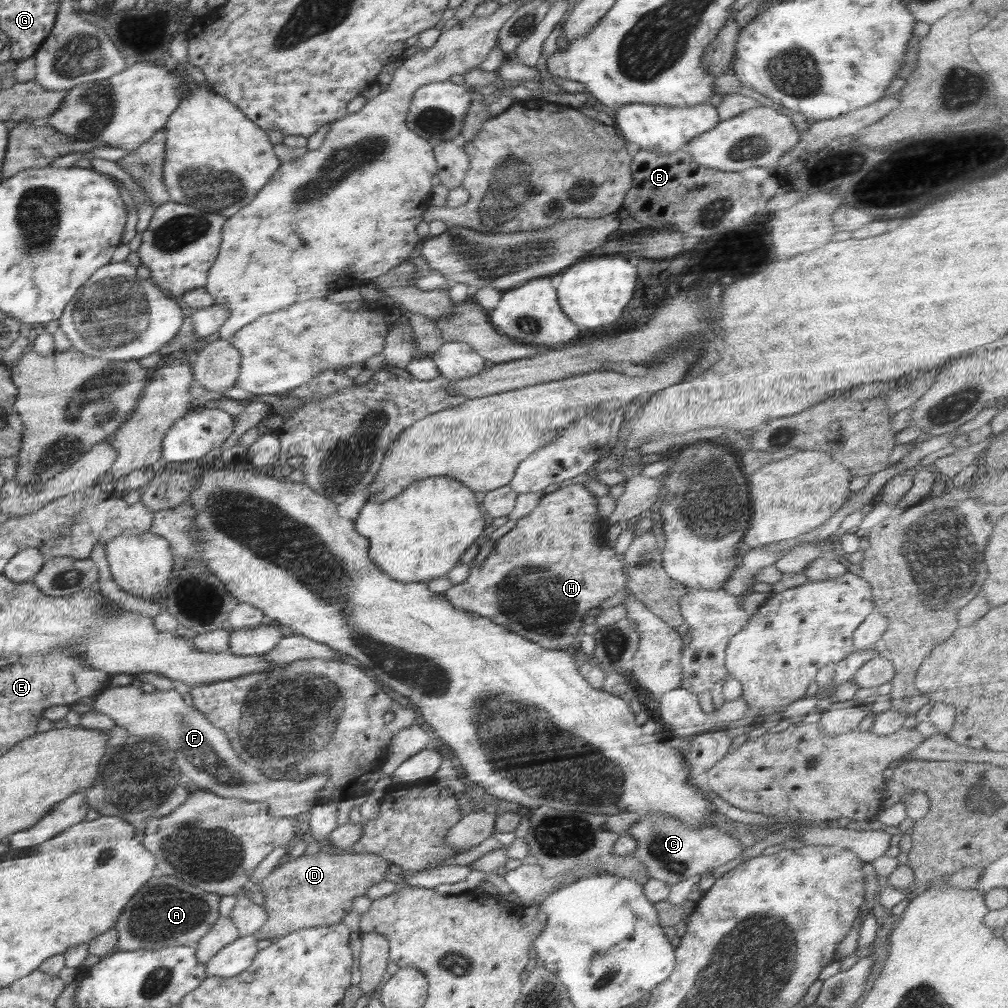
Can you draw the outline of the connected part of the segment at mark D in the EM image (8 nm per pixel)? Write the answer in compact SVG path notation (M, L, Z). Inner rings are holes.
M290 851L290 856L278 865L266 878L259 881L258 888L264 895L261 905L268 914L268 919L253 935L256 940L277 940L298 928L315 927L318 925L338 924L350 912L352 900L356 896L366 895L366 890L374 884L390 877L391 862L380 855L372 853L327 854L319 851L314 855L296 855Z

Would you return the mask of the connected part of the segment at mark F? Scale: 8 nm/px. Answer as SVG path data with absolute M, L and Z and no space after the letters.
M138 683L109 687L95 698L94 710L102 712L126 728L130 735L160 738L166 747L170 747L179 759L178 768L184 774L184 780L194 782L198 788L212 791L227 799L250 800L251 803L267 803L271 816L302 817L313 809L318 792L328 784L326 773L312 775L304 779L276 780L268 778L258 769L238 758L231 747L226 732L214 726L199 710L188 706L184 698L172 691L155 691L147 694Z

